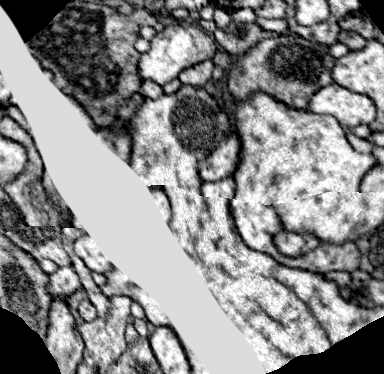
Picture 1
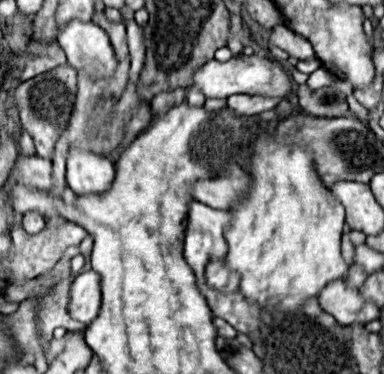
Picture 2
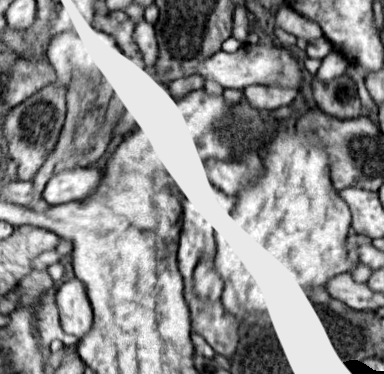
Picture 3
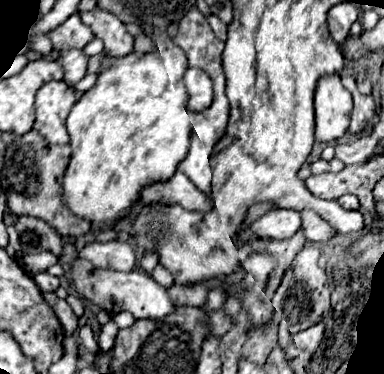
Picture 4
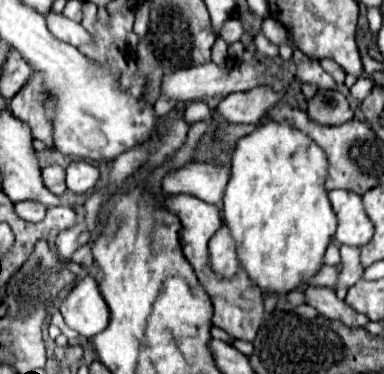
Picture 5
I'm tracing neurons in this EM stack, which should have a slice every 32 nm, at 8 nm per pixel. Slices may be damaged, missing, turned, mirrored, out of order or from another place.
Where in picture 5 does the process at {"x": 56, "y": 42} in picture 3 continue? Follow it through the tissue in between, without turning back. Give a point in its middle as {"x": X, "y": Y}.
{"x": 68, "y": 31}

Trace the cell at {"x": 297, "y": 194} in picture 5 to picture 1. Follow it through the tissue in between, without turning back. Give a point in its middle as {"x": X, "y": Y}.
{"x": 296, "y": 181}

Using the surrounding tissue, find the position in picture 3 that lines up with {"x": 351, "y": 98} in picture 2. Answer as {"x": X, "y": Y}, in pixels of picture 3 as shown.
{"x": 362, "y": 91}

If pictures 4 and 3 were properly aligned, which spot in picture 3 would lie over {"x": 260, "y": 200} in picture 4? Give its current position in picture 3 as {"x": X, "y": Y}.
{"x": 100, "y": 199}

